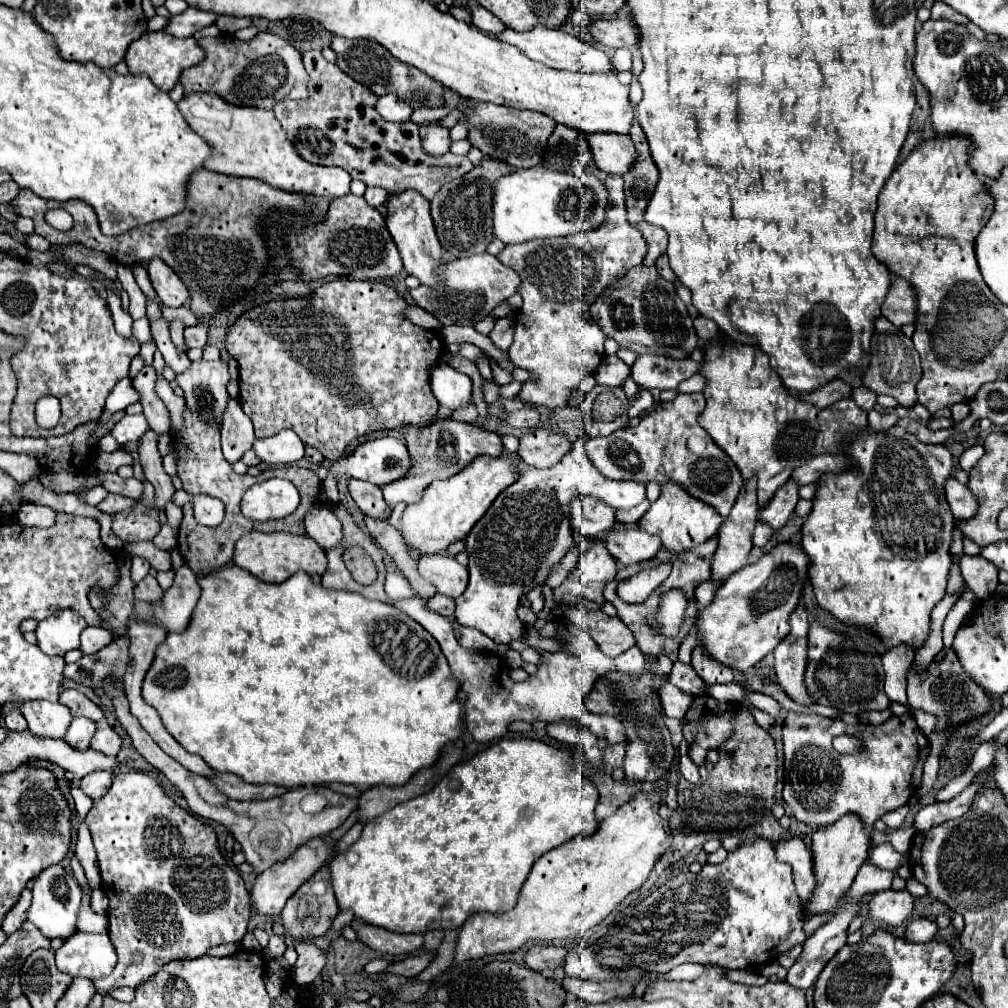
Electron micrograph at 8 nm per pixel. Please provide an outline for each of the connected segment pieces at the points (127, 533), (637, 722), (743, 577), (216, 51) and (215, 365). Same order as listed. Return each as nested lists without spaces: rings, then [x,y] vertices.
[[[138,505],[117,513],[114,515],[112,531],[122,541],[152,541],[160,531],[158,509]]]
[[[658,655],[658,667],[656,675],[652,675],[648,669],[644,671],[642,677],[628,677],[622,673],[614,673],[604,677],[600,683],[596,683],[594,691],[586,697],[586,707],[592,713],[612,713],[620,715],[622,723],[626,727],[626,755],[624,755],[624,781],[628,785],[638,785],[638,783],[658,783],[672,767],[674,763],[674,747],[670,743],[670,733],[664,727],[664,713],[658,711],[658,695],[652,693],[652,685],[656,689],[664,683],[664,677],[670,673],[674,661],[668,659],[666,655]]]
[[[778,543],[754,565],[746,565],[730,575],[708,605],[696,617],[698,633],[706,651],[720,663],[746,671],[762,661],[790,633],[790,615],[798,607],[810,559],[798,543]]]
[[[258,33],[252,41],[240,41],[234,37],[202,37],[198,45],[204,51],[204,61],[186,69],[180,75],[184,95],[214,93],[224,101],[240,107],[272,109],[282,99],[306,99],[308,75],[304,75],[302,55],[288,41],[272,35]]]
[[[224,361],[192,363],[192,367],[178,375],[176,381],[184,391],[186,407],[190,411],[194,411],[204,423],[222,423],[222,415],[230,399],[226,391],[230,375]]]

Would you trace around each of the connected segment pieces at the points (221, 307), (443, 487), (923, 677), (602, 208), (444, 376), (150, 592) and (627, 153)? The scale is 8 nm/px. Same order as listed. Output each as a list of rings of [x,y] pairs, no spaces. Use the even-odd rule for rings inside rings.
[[[200,169],[190,177],[186,209],[182,213],[134,227],[116,237],[102,235],[96,213],[82,201],[56,203],[22,189],[12,203],[18,215],[30,217],[36,225],[36,233],[48,239],[52,245],[82,243],[84,247],[102,251],[124,265],[148,263],[150,259],[160,257],[188,287],[190,311],[196,317],[214,317],[220,311],[226,311],[238,299],[242,299],[244,293],[254,289],[262,275],[266,275],[270,267],[270,251],[262,233],[262,221],[268,217],[268,211],[312,211],[312,205],[304,195],[274,189],[258,179],[226,177],[222,173],[210,173],[208,169]],[[48,209],[68,211],[74,217],[74,227],[68,233],[52,229],[44,221],[44,213]]]
[[[478,457],[474,463],[470,463],[470,467],[462,469],[462,473],[446,481],[434,481],[430,487],[426,487],[422,499],[408,505],[402,515],[400,535],[404,543],[416,549],[420,555],[436,555],[448,545],[464,541],[472,525],[486,513],[498,493],[516,481],[516,477],[518,475],[504,457]]]
[[[944,647],[934,657],[926,673],[914,675],[908,671],[908,705],[938,719],[932,733],[954,735],[962,725],[968,725],[992,711],[992,695],[988,691],[982,691],[982,687],[978,687],[978,683],[974,683],[974,679],[970,679],[970,675],[966,675],[962,665],[956,661],[954,651]]]
[[[546,167],[518,169],[494,185],[494,235],[506,243],[524,243],[544,237],[566,237],[584,231],[596,231],[606,221],[608,191],[594,175],[556,173]]]
[[[438,363],[430,373],[432,393],[440,405],[448,409],[464,409],[472,399],[472,381],[464,373],[448,367],[446,363]]]
[[[146,575],[136,587],[134,587],[134,597],[140,601],[158,601],[162,597],[162,589],[158,581],[152,575]]]
[[[594,133],[588,135],[588,145],[596,167],[610,175],[622,177],[630,171],[634,159],[638,159],[638,151],[634,151],[634,143],[628,135]]]

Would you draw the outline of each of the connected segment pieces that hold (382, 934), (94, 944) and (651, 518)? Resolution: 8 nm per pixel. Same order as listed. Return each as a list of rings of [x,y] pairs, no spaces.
[[[352,921],[352,927],[358,931],[358,939],[362,943],[382,955],[410,955],[416,949],[424,947],[422,935],[400,935],[380,927],[364,925],[360,921]]]
[[[76,933],[56,951],[56,965],[72,977],[98,979],[114,969],[116,951],[106,933]]]
[[[666,483],[662,487],[660,497],[640,517],[638,527],[642,527],[642,531],[650,531],[650,535],[658,535],[662,539],[664,549],[668,549],[672,553],[682,553],[682,551],[688,551],[692,547],[698,547],[700,543],[706,543],[708,539],[712,539],[716,535],[720,523],[722,523],[722,517],[718,515],[718,511],[714,511],[714,507],[690,497],[678,485]]]

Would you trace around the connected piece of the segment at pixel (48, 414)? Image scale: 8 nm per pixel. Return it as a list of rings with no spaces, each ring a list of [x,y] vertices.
[[[48,395],[48,397],[42,397],[38,403],[36,403],[36,421],[40,427],[44,429],[52,429],[58,425],[58,419],[60,419],[60,403],[56,397]]]

